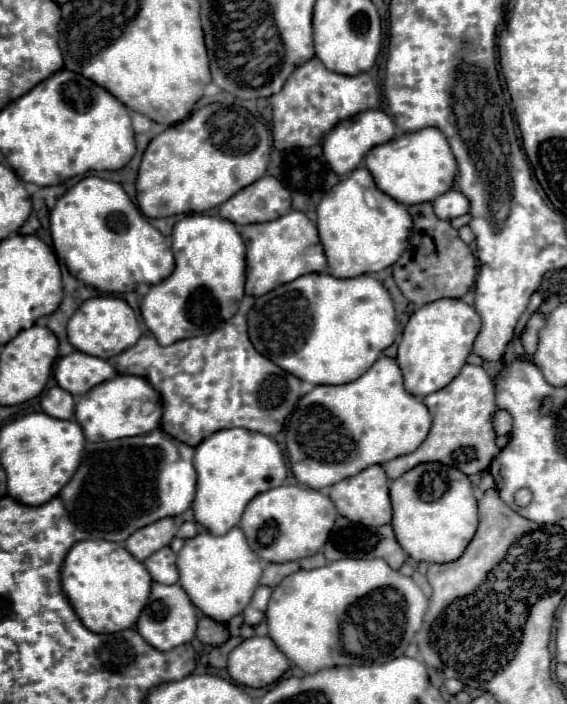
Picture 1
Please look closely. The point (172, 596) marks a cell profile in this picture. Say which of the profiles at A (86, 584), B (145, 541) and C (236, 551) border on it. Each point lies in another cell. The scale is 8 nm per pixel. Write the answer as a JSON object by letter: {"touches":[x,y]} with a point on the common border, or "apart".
{"A":{"touches":[145,605]},"B":"apart","C":{"touches":[189,597]}}

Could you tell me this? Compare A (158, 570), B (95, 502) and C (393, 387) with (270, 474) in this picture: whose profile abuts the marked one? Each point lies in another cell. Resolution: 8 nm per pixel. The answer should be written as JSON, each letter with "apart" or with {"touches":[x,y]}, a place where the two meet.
{"A":"apart","B":{"touches":[196,478]},"C":{"touches":[287,462]}}

